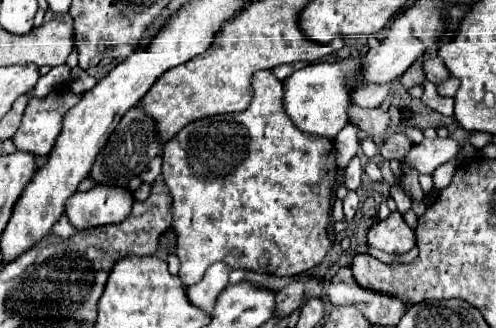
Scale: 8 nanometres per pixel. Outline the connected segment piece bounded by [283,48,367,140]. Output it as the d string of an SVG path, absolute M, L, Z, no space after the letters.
M361 48L359 52L361 52L359 58L347 58L347 60L341 60L341 62L309 64L301 70L295 70L289 78L283 80L285 112L301 132L335 140L335 136L347 124L347 108L351 104L347 80L361 82L359 70L361 70L361 64L363 64L363 56L367 54L367 48Z

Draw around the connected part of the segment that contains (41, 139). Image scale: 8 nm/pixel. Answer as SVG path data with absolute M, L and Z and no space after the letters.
M61 86L45 98L31 98L23 122L13 136L13 144L21 152L33 152L33 156L47 156L61 132L63 116L81 100L67 86Z

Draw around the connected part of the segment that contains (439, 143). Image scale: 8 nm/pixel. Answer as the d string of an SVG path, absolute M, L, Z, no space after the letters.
M435 138L435 140L423 140L415 144L409 154L401 160L401 180L405 176L405 170L413 168L419 174L433 174L433 170L453 158L457 158L457 152L461 146L453 138Z

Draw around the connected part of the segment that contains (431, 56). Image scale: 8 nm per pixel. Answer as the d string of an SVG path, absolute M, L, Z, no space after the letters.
M431 48L427 54L423 54L423 72L425 78L431 80L433 84L449 78L449 70L445 68L443 60L437 56L437 48Z

